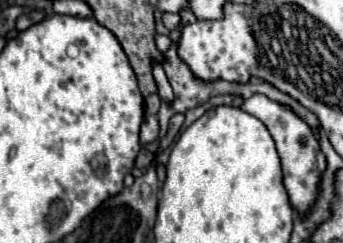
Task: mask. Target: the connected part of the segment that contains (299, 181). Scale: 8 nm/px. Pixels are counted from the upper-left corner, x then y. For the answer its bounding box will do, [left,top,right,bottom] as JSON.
[241,94,325,214]

